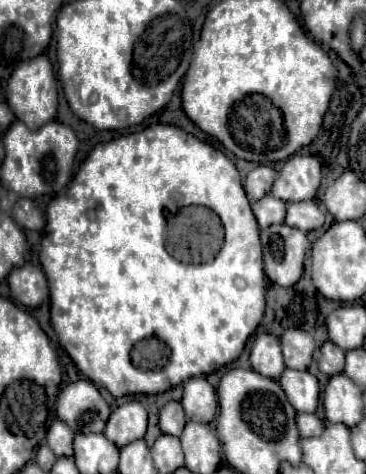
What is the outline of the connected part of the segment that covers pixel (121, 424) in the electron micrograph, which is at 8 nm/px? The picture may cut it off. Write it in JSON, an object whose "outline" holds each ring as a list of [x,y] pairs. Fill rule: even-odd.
{"outline":[[[129,401],[117,407],[105,427],[105,437],[117,447],[125,447],[131,441],[143,439],[147,431],[147,411],[139,401]]]}

